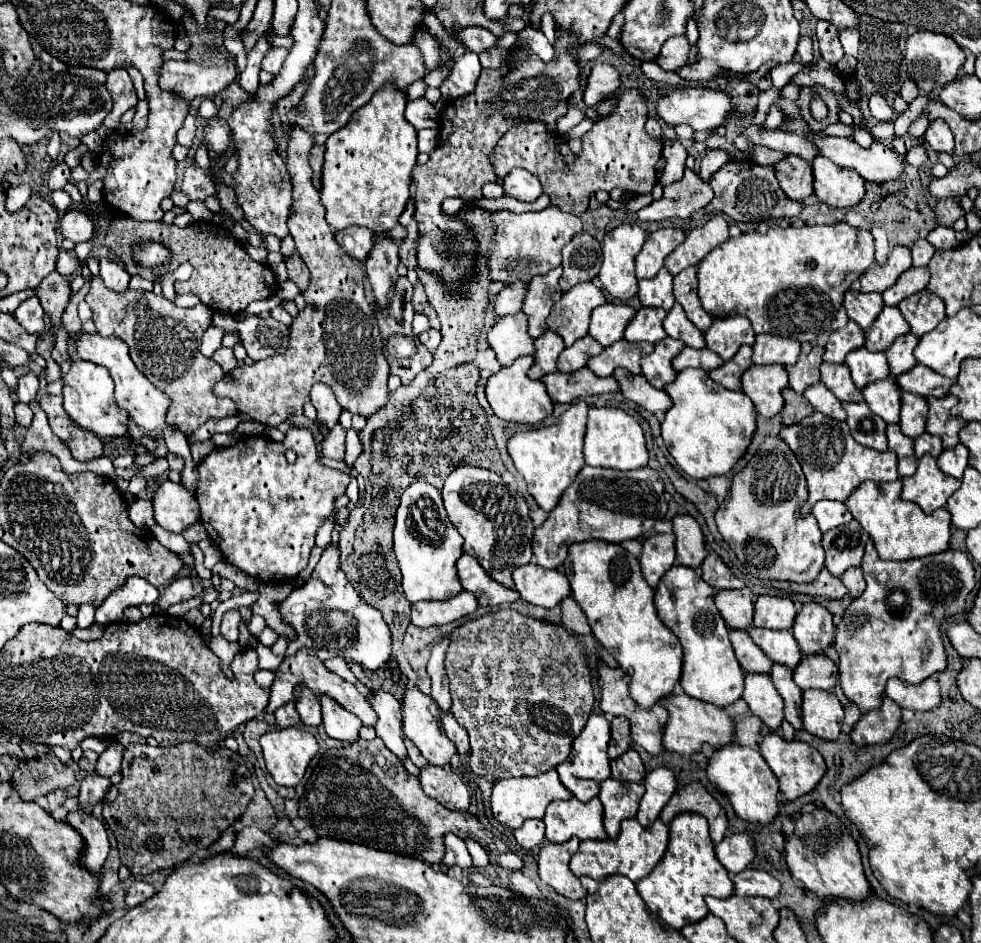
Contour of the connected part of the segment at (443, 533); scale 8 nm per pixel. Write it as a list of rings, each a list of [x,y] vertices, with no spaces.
[[[413,481],[401,495],[393,531],[393,553],[399,559],[407,601],[445,601],[463,589],[455,569],[457,559],[463,555],[461,545],[463,537],[445,513],[441,491],[427,481]]]

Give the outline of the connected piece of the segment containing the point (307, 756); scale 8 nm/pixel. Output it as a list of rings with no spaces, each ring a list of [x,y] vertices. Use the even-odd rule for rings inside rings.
[[[303,727],[273,729],[261,735],[265,767],[277,785],[295,787],[319,751],[317,739]]]

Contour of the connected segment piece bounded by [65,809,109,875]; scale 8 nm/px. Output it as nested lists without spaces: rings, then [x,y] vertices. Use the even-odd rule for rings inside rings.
[[[81,809],[67,813],[65,821],[83,835],[87,847],[85,847],[81,861],[91,873],[97,875],[109,853],[109,837],[107,837],[103,821]]]

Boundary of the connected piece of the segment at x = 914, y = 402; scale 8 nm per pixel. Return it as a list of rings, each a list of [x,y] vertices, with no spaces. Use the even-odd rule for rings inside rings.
[[[901,391],[901,431],[915,439],[925,433],[925,419],[927,419],[927,401],[925,397]]]

